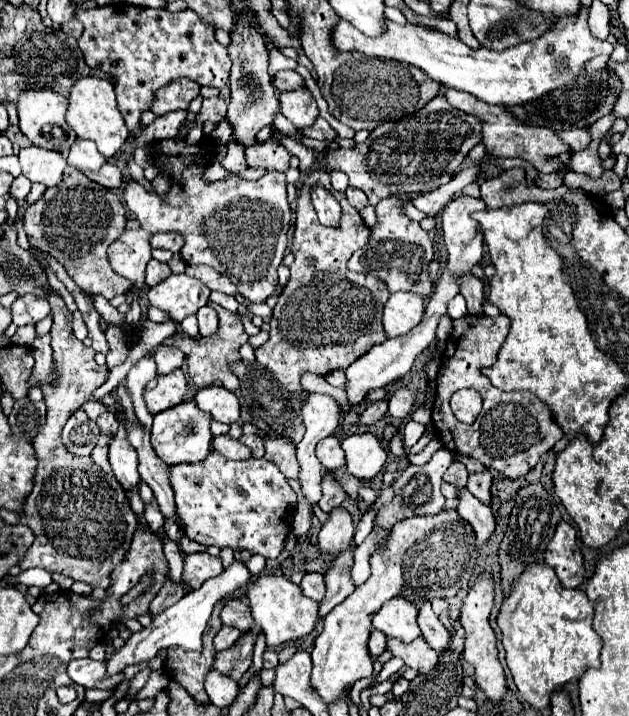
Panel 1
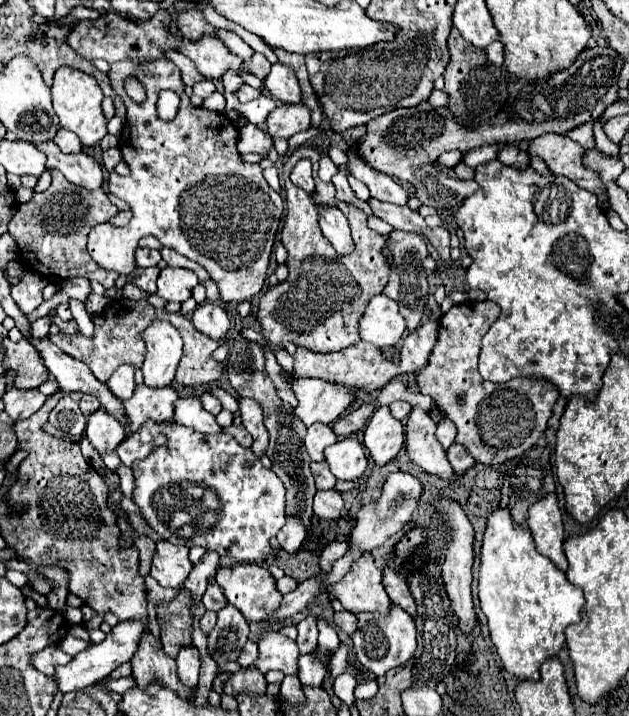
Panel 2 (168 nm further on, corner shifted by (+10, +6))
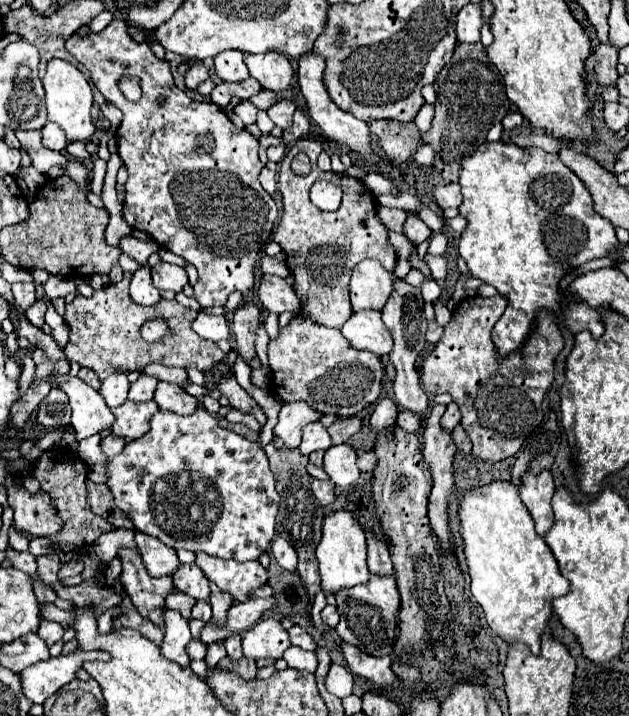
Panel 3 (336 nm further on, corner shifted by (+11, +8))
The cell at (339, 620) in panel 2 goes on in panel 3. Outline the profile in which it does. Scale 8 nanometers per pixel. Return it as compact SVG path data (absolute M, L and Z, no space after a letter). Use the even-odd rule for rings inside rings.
M325 605L325 609L321 611L321 619L323 619L323 623L327 623L329 627L337 627L337 623L339 623L339 613L337 613L337 607L335 605Z

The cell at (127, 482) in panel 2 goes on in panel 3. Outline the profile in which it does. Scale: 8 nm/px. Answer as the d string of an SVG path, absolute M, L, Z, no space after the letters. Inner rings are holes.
M91 435L87 439L81 439L79 441L79 457L89 463L89 465L105 465L107 463L107 457L103 455L103 451L99 451L99 435Z

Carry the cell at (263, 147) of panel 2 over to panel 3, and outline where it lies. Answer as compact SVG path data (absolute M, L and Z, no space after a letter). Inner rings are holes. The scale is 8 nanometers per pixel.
M241 101L241 103L235 107L235 113L241 117L241 121L243 121L245 125L255 123L255 119L257 119L257 109L255 109L249 101Z

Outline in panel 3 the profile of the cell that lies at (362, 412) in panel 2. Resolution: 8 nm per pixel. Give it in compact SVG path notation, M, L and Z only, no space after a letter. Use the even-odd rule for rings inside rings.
M347 417L347 419L337 419L329 425L329 435L331 435L331 441L333 445L339 445L339 443L347 443L349 437L353 433L357 433L361 427L361 419L359 417Z

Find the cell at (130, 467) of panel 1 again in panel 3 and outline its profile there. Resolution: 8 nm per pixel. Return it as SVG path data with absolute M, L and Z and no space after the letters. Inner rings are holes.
M51 375L51 385L57 385L61 391L65 391L69 399L69 407L73 411L71 425L77 431L77 437L89 437L95 435L107 427L113 425L115 417L111 409L105 405L105 399L87 383L83 383L79 377L67 375Z

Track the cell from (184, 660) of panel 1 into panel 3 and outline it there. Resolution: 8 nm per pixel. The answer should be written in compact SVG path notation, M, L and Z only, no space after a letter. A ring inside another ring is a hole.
M121 547L117 551L117 557L121 559L123 571L121 571L121 585L123 591L129 595L137 611L151 619L155 625L163 629L163 607L165 607L165 597L175 589L171 579L153 579L147 571L145 565L141 563L141 557L137 555L135 549Z

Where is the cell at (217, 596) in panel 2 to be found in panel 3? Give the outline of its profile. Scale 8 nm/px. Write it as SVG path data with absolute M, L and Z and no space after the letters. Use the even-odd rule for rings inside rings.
M181 563L181 567L177 567L177 571L171 575L173 585L177 591L187 593L195 599L209 599L209 581L205 579L205 575L201 573L201 569L197 565L187 565Z

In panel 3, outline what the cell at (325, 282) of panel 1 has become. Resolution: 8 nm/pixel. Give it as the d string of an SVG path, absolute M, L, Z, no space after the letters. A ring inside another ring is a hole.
M299 139L283 157L279 167L279 191L283 197L283 217L273 231L273 241L285 249L285 259L289 271L295 275L295 291L303 299L303 315L311 317L319 325L341 327L351 315L349 301L349 279L351 271L363 259L377 259L387 271L395 269L397 253L389 243L389 233L379 219L377 201L373 193L349 175L325 173L317 167L317 155L321 153L321 143L313 139ZM297 153L305 153L311 161L311 173L301 177L291 171L291 159ZM325 179L343 191L341 207L333 213L317 209L309 199L309 189L315 181Z

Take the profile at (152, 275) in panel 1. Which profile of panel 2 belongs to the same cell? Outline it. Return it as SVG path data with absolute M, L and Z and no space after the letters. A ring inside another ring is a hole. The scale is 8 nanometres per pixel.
M136 267L130 275L128 275L128 283L138 285L140 289L154 293L156 291L156 279L158 279L160 269L158 267Z

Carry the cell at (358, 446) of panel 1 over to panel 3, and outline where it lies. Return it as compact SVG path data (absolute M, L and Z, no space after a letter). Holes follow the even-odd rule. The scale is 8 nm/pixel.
M347 443L329 447L323 457L323 469L329 475L329 479L339 487L347 487L355 483L359 479L355 449Z

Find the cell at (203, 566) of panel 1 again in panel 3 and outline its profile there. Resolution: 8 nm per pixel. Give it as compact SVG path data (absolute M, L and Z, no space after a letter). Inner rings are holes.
M135 531L135 543L139 547L143 565L151 577L171 575L179 567L179 559L175 555L175 549L167 547L159 539Z

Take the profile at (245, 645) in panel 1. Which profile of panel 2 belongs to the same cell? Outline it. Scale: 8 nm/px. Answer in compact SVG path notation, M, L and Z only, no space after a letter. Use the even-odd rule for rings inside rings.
M232 605L218 611L218 623L208 635L208 655L218 665L236 661L246 641L248 641L248 621L244 619L244 615Z

